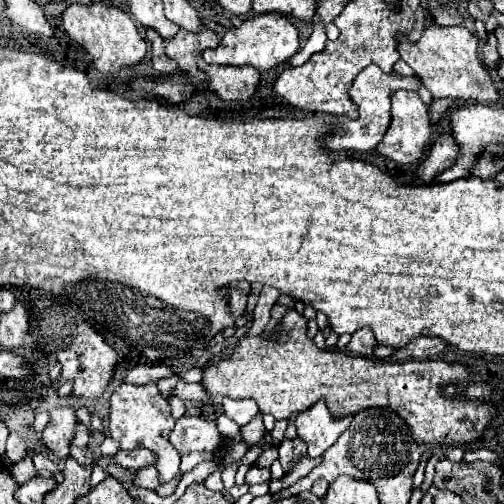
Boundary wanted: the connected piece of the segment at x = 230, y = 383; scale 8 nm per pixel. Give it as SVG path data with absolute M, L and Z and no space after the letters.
M286 310L282 320L278 322L278 330L272 332L272 338L260 336L244 336L230 356L218 354L202 366L200 384L208 392L208 396L228 396L228 398L252 398L262 414L272 414L276 420L288 420L290 416L306 410L312 402L324 398L334 416L356 414L364 408L392 408L398 412L408 426L412 428L412 436L416 442L434 444L434 446L468 446L482 436L484 428L494 414L492 406L486 406L478 400L464 398L446 398L442 394L444 384L464 384L472 374L462 364L446 364L442 360L408 360L408 362L390 362L376 360L366 356L352 356L334 350L320 350L312 338L308 338L308 320L296 310Z

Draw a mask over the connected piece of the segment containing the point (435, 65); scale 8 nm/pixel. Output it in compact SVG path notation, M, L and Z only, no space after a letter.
M430 24L422 38L412 42L408 36L400 38L398 46L400 58L414 70L422 84L432 92L432 98L452 98L452 100L472 100L472 102L496 102L498 88L488 76L480 54L478 38L464 26L438 26Z

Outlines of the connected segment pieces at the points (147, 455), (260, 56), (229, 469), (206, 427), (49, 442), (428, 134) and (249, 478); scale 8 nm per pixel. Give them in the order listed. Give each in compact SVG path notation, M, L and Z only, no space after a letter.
M138 446L136 450L118 450L114 456L102 456L96 460L96 464L102 468L110 464L120 464L124 468L136 470L136 468L156 466L156 454L152 454L152 450L144 450L142 446Z
M268 12L256 14L244 20L238 28L230 28L216 48L208 48L202 52L208 64L230 64L230 66L254 66L256 70L270 70L272 66L290 60L298 52L298 30L296 26L282 14Z
M236 461L230 466L225 467L222 471L221 478L226 489L230 489L235 485L235 475L239 464L240 461Z
M188 414L176 420L172 432L168 432L168 440L180 454L196 452L198 446L208 446L208 450L216 450L222 446L220 442L224 442L216 428L216 420Z
M72 406L54 408L50 412L50 422L42 432L42 440L44 446L54 450L58 458L68 458L70 440L74 436L74 424L76 424L76 416Z
M396 90L390 98L392 102L392 122L388 126L388 134L384 134L380 146L376 148L378 154L398 162L398 164L414 164L422 160L426 150L430 148L432 142L432 126L428 118L428 106L420 100L416 92L410 90Z
M250 468L245 476L245 483L248 485L270 482L270 470L268 468Z

